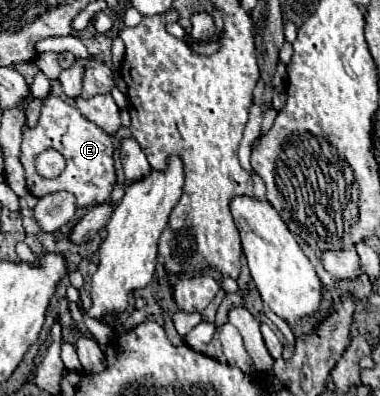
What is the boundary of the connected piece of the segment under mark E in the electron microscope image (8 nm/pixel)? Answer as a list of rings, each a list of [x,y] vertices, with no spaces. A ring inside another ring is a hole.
[[[49,94],[43,100],[41,106],[41,116],[37,120],[35,128],[23,128],[23,144],[21,144],[21,156],[19,156],[23,168],[25,168],[25,178],[27,178],[27,188],[33,196],[43,198],[53,192],[71,192],[75,196],[77,208],[87,208],[93,204],[103,204],[111,196],[111,190],[115,186],[115,170],[113,170],[113,142],[107,132],[103,132],[97,124],[87,120],[75,106],[67,104],[59,96]],[[45,150],[57,150],[67,166],[57,178],[43,178],[37,172],[37,156]]]

